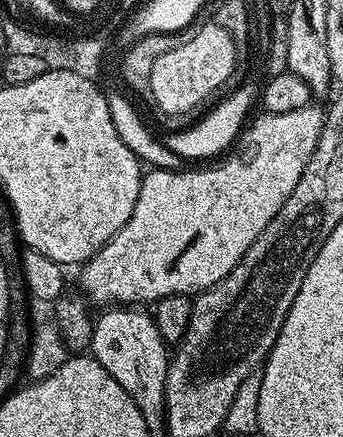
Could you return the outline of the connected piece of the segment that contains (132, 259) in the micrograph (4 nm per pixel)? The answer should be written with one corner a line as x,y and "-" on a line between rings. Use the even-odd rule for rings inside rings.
313,102
299,110
287,110
287,114
262,111
260,115
252,117
252,120
254,119
253,125
251,125
251,120
248,127
242,131
232,151
220,161
222,164
218,168
197,166
194,167
197,168
194,172
187,172
188,170
173,171
154,167
142,175
141,185
139,186
139,198
135,202
135,210
131,210
131,218
127,218
125,225
94,256
85,261
80,269
80,272
82,271
81,285
79,285
80,291
94,305
97,303
101,304
100,306
149,306
158,300
167,298
168,295
192,297
196,293
206,292
211,286
215,286
223,278
227,278
227,274
231,274
231,270
243,258
243,254
247,254
247,250
255,242
255,238
259,238
259,234
263,234
263,230
267,230
271,218
275,218
275,214
279,214
279,210
283,210
283,202
287,202
287,198
291,198
291,189
299,186
299,178
303,178
303,170
319,142
321,127
325,125
325,112
322,109
317,109
316,103

